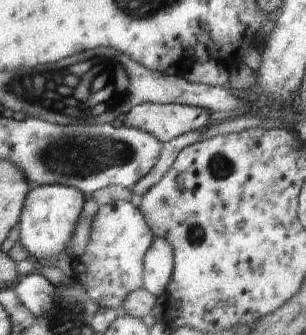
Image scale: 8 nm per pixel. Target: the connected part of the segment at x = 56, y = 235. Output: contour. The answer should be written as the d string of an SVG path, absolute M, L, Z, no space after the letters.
M42 185L31 188L22 210L19 231L22 245L33 256L33 262L47 260L67 250L83 214L83 194L66 185Z

